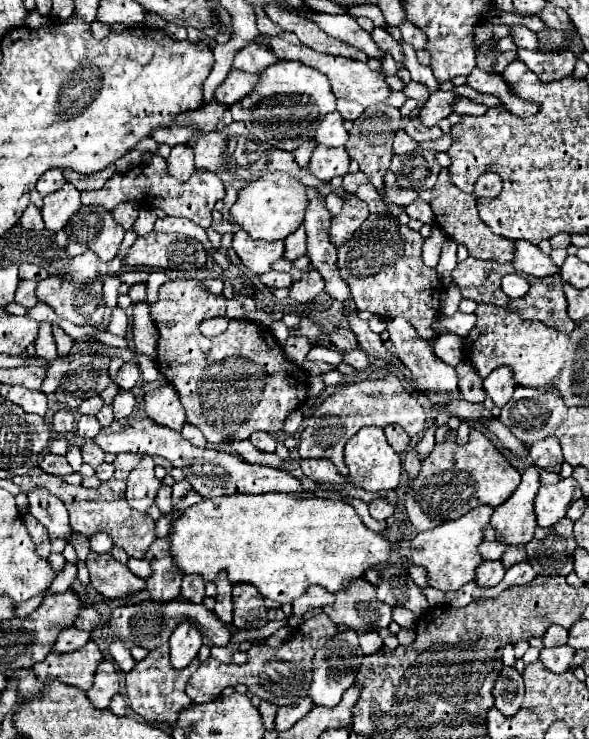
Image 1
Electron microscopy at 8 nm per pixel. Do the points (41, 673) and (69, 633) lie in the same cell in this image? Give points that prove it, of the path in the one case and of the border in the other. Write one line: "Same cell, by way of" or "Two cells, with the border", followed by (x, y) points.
Two cells, with the border (52, 651), (57, 653), (75, 652), (77, 649), (83, 648), (91, 640)

